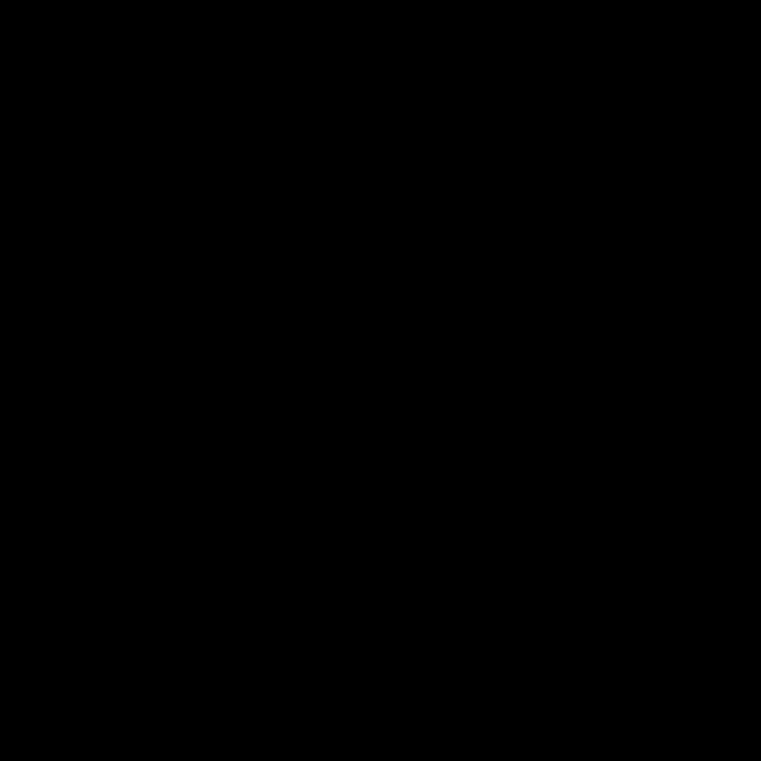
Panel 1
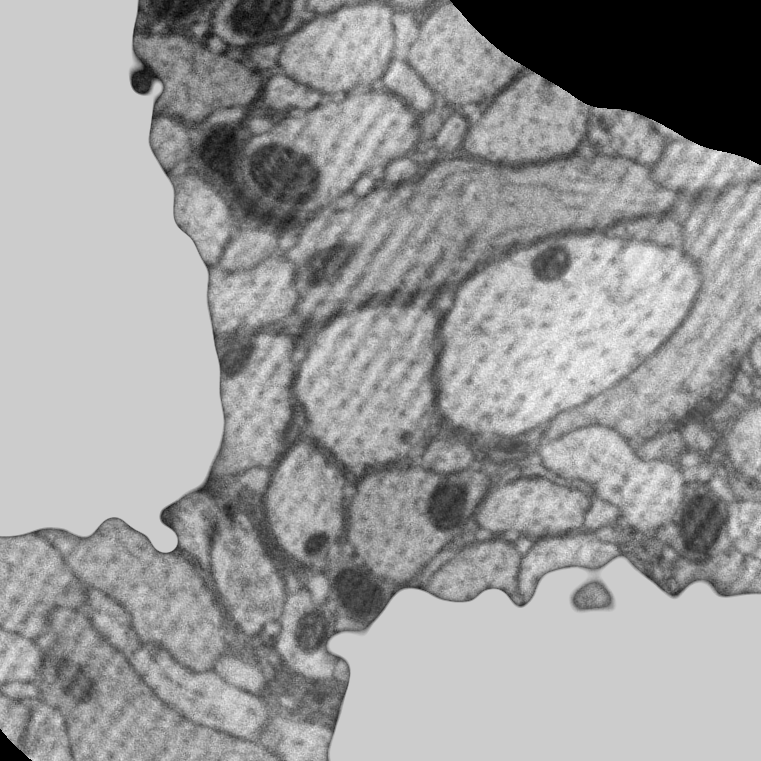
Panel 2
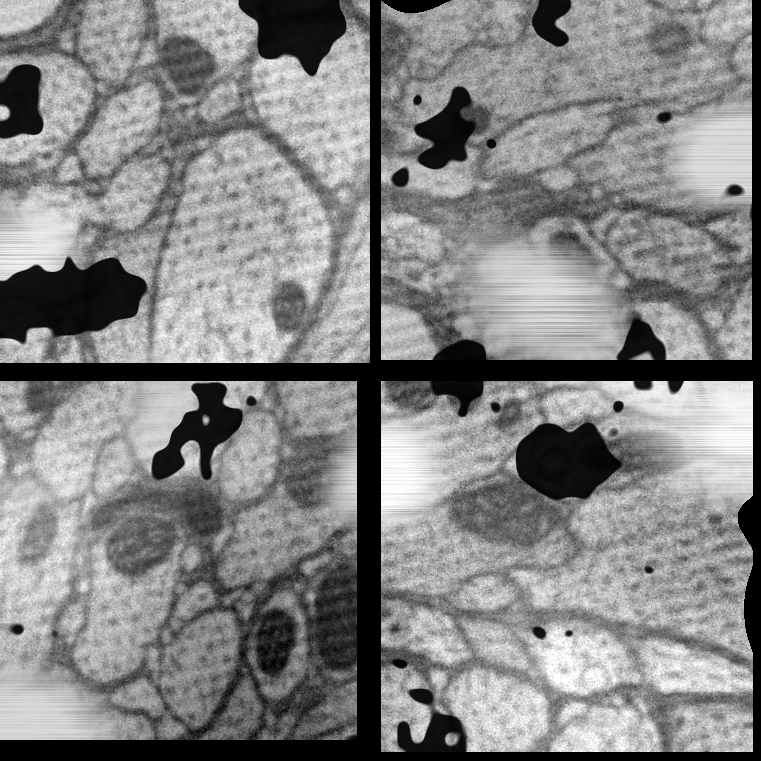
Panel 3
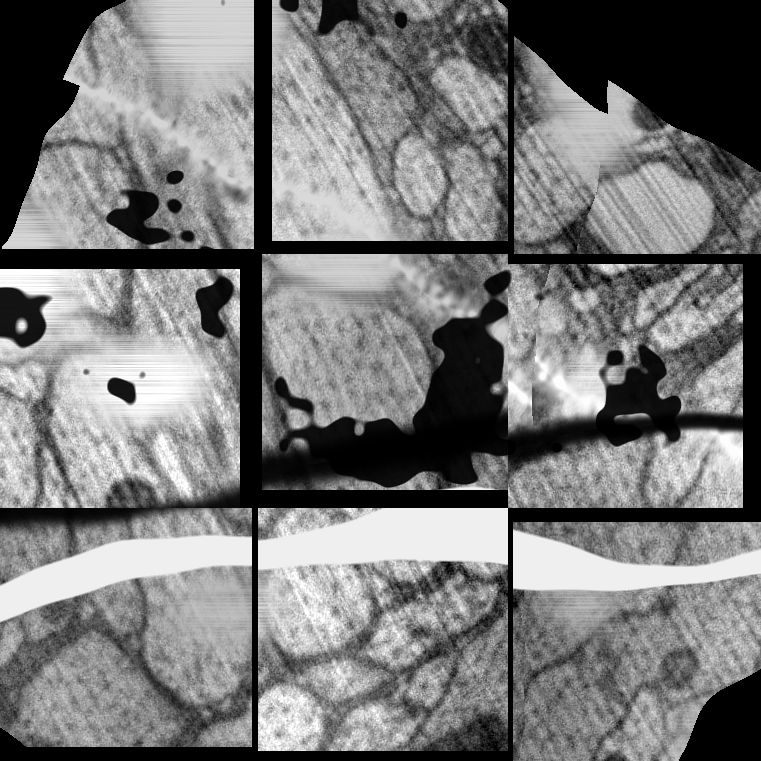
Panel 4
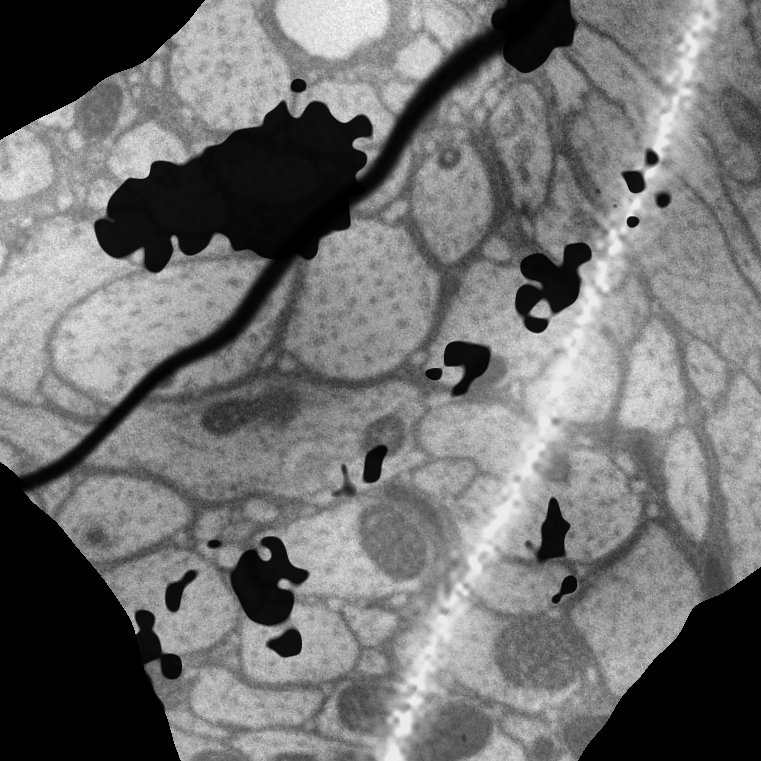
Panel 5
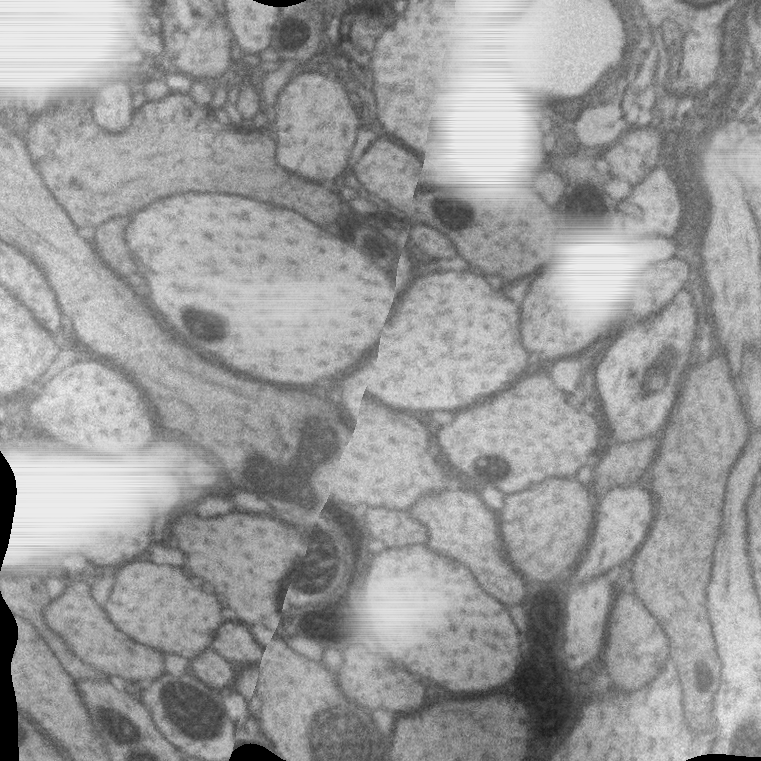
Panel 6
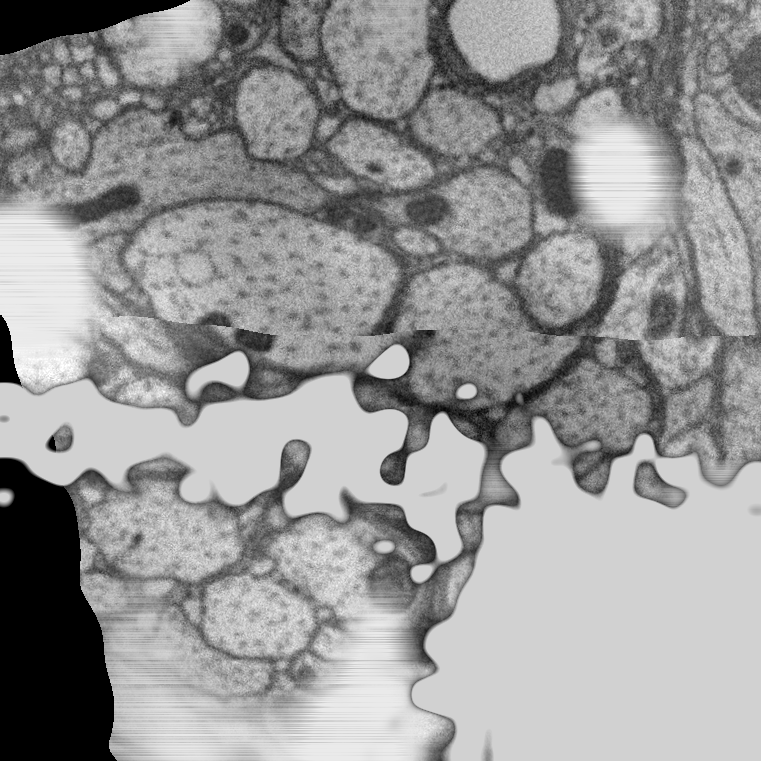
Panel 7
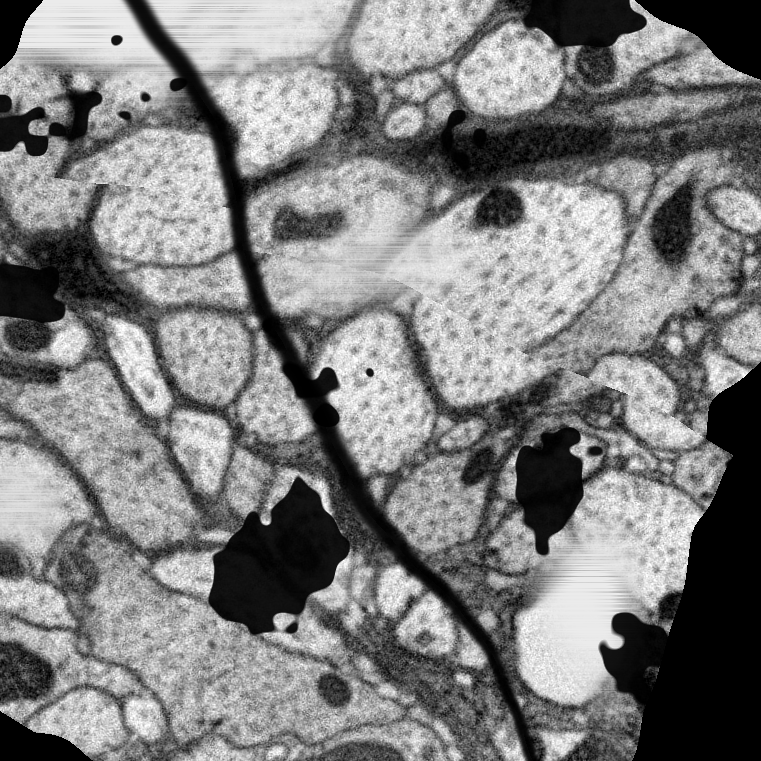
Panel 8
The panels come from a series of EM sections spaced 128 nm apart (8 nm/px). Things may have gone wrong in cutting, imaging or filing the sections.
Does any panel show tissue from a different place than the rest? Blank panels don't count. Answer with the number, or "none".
none

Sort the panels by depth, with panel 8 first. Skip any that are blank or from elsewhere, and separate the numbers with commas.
8, 7, 6, 5, 2, 3, 4

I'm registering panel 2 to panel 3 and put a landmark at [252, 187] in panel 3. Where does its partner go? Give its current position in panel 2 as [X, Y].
[495, 365]

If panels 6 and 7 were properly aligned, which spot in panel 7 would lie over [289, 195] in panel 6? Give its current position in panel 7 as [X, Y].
[260, 188]

